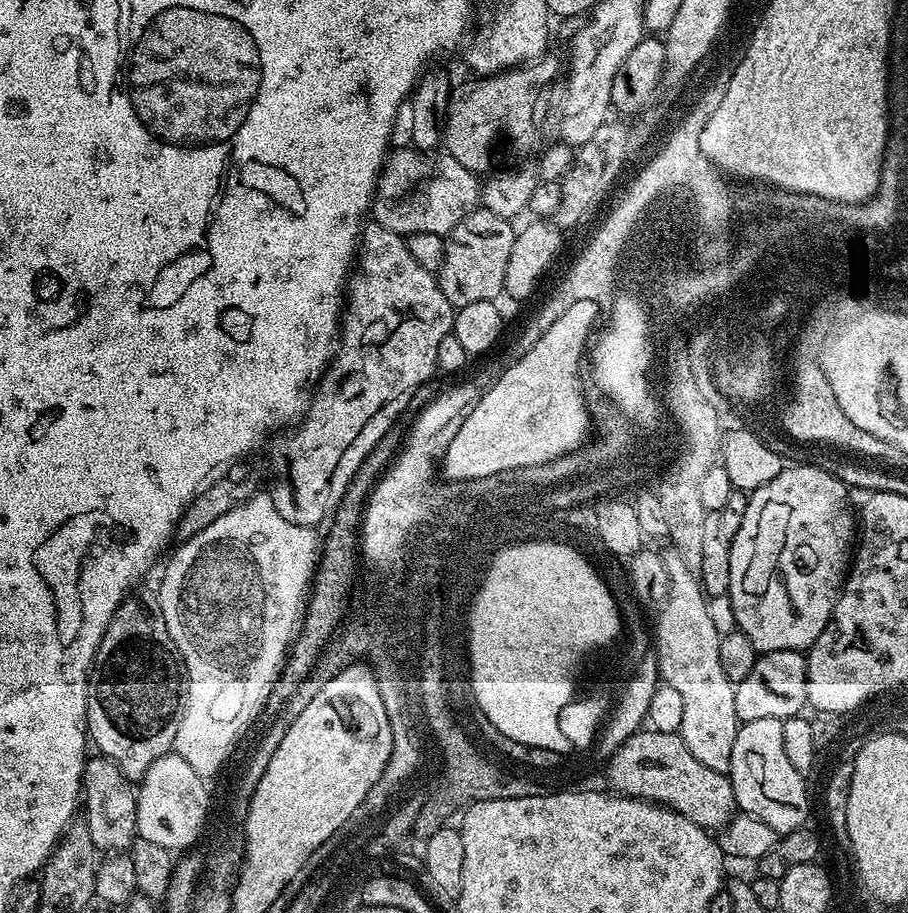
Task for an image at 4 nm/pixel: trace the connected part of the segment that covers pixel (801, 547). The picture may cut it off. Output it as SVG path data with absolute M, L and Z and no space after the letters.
M812 462L800 464L797 468L786 466L778 474L778 478L766 482L766 486L756 488L750 493L746 514L742 518L742 526L738 526L738 534L734 534L734 538L728 546L730 550L730 586L727 596L732 603L738 631L746 634L746 638L750 638L757 653L763 654L774 650L804 652L811 648L812 643L818 638L818 634L822 634L822 630L826 630L826 622L830 622L836 599L840 596L840 590L843 588L848 574L850 557L854 552L854 512L853 509L852 512L848 509L848 495L850 495L848 485L832 476L826 469L817 468Z

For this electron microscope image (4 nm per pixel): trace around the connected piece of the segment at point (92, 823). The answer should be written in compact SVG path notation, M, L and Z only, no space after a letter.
M96 754L89 757L84 766L82 798L86 817L84 822L90 830L97 851L127 851L137 837L137 791L133 781L122 774L117 764Z

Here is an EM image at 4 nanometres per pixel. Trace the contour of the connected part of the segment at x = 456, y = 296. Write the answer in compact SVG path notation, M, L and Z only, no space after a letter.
M477 207L447 237L444 245L444 265L438 279L442 294L453 309L470 306L470 302L496 300L503 293L506 264L510 262L510 249L514 247L517 229L509 221L498 218L490 209Z

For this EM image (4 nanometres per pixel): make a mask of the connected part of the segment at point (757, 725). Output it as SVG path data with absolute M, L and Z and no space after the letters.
M757 718L754 722L743 722L734 738L734 754L730 779L736 795L736 806L741 813L766 822L776 833L785 834L805 827L808 820L808 788L804 785L805 773L794 770L793 764L786 758L786 749L782 743L784 721L778 718Z

